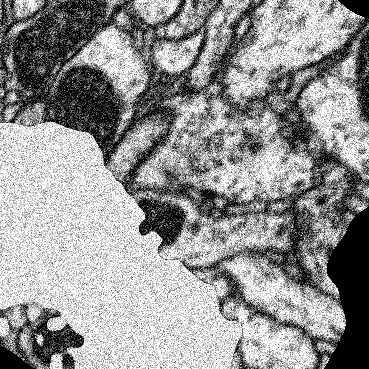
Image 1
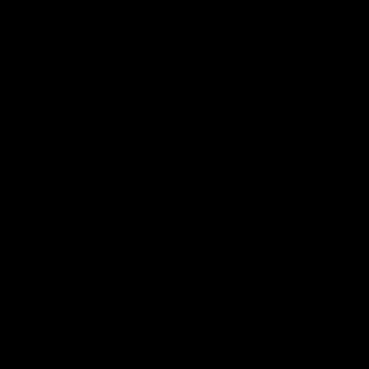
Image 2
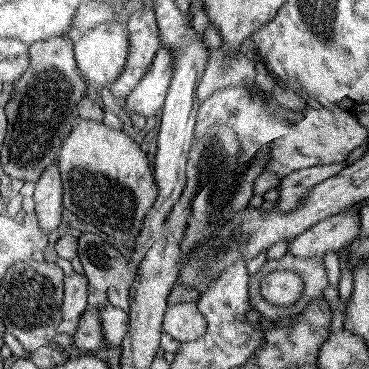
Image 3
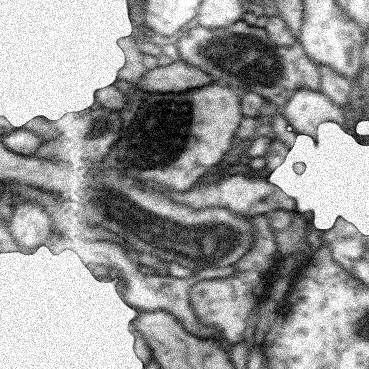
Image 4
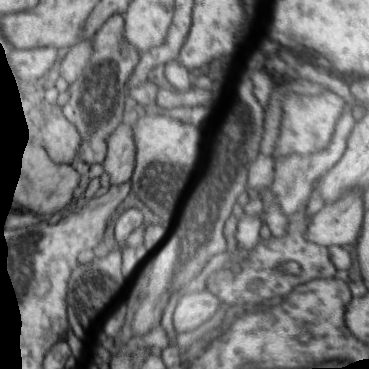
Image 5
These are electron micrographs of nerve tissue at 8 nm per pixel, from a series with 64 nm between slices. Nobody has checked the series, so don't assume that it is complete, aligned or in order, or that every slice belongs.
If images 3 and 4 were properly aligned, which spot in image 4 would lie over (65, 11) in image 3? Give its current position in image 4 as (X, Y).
(337, 74)

